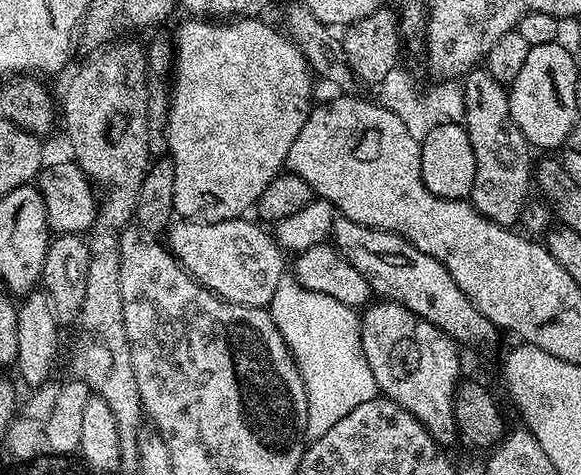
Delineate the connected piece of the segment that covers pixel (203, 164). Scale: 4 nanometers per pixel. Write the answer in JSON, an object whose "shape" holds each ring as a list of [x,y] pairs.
{"shape":[[[188,18],[182,23],[174,37],[175,60],[174,75],[170,80],[171,100],[169,102],[168,125],[166,129],[167,151],[174,166],[173,209],[177,217],[186,220],[203,220],[205,224],[234,220],[245,215],[244,212],[255,205],[256,199],[270,186],[270,182],[287,165],[290,146],[294,146],[294,138],[298,138],[298,130],[306,122],[314,104],[312,100],[312,80],[314,73],[309,67],[307,58],[283,31],[275,32],[260,18],[232,18],[227,22],[213,22],[208,18]]]}

